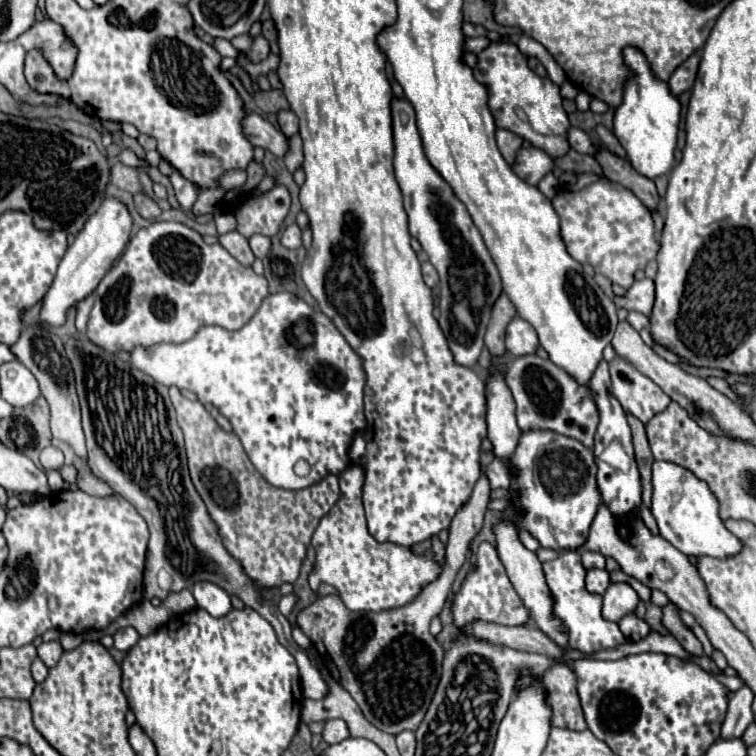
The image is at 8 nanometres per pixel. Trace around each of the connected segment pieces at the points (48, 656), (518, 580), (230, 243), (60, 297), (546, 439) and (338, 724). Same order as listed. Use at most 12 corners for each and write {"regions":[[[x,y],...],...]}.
{"regions":[[[42,642],[38,658],[52,668],[60,656],[60,642]],[[508,522],[496,544],[514,590],[538,628],[560,648],[566,628],[538,556],[522,546]],[[240,232],[218,236],[220,244],[244,266],[254,262]],[[104,198],[44,296],[40,320],[62,326],[130,240],[132,216]],[[558,432],[520,436],[520,526],[578,548],[601,504],[592,450]],[[328,720],[322,738],[338,744],[350,736],[344,720]]]}

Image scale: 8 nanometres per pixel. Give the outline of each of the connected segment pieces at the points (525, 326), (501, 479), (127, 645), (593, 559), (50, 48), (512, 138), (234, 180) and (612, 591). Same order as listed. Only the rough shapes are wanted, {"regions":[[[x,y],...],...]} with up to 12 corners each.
{"regions":[[[514,316],[506,328],[506,350],[534,354],[538,336],[530,322]],[[502,460],[486,466],[492,488],[508,488],[510,476]],[[134,628],[114,634],[114,648],[126,652],[138,642]],[[582,552],[586,570],[604,568],[600,552]],[[38,22],[38,48],[58,78],[72,74],[76,48],[62,28]],[[496,128],[496,144],[508,164],[524,140],[504,128]],[[232,170],[220,178],[222,188],[240,188],[246,170]],[[622,582],[610,584],[602,618],[620,622],[636,610],[638,594]]]}

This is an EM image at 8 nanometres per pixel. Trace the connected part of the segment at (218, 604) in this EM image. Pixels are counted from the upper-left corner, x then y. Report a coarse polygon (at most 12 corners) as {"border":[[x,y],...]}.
{"border":[[196,582],[192,596],[210,616],[232,608],[228,592],[212,582]]}

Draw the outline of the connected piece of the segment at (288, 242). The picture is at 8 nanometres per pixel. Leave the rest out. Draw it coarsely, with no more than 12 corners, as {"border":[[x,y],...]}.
{"border":[[296,224],[286,226],[280,238],[282,246],[298,248],[300,228]]}

